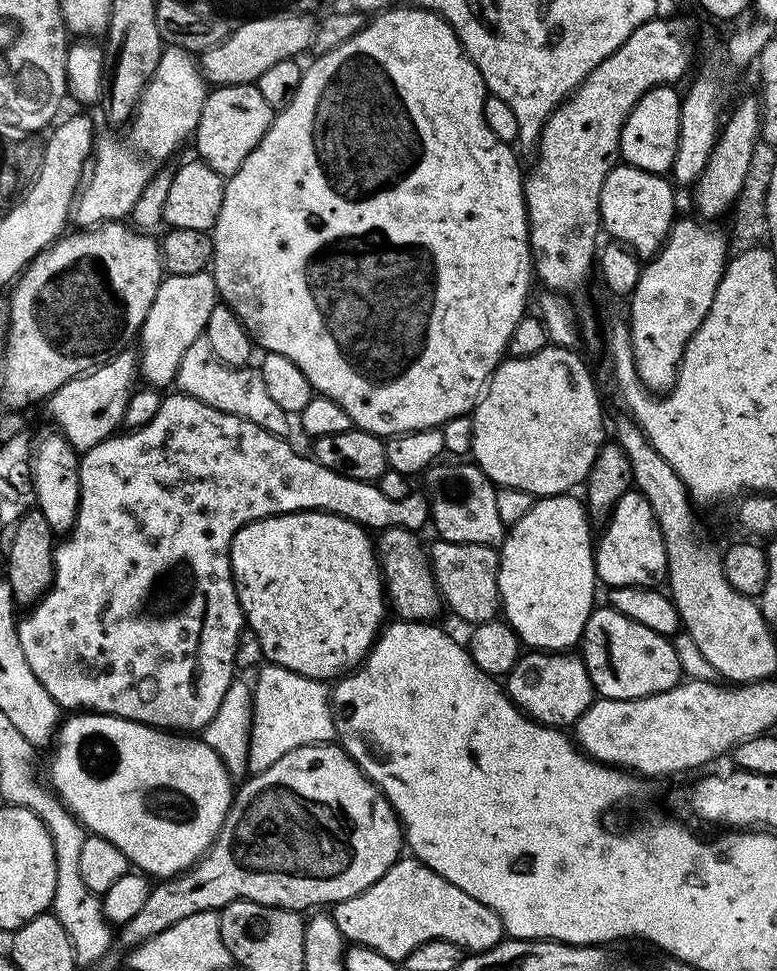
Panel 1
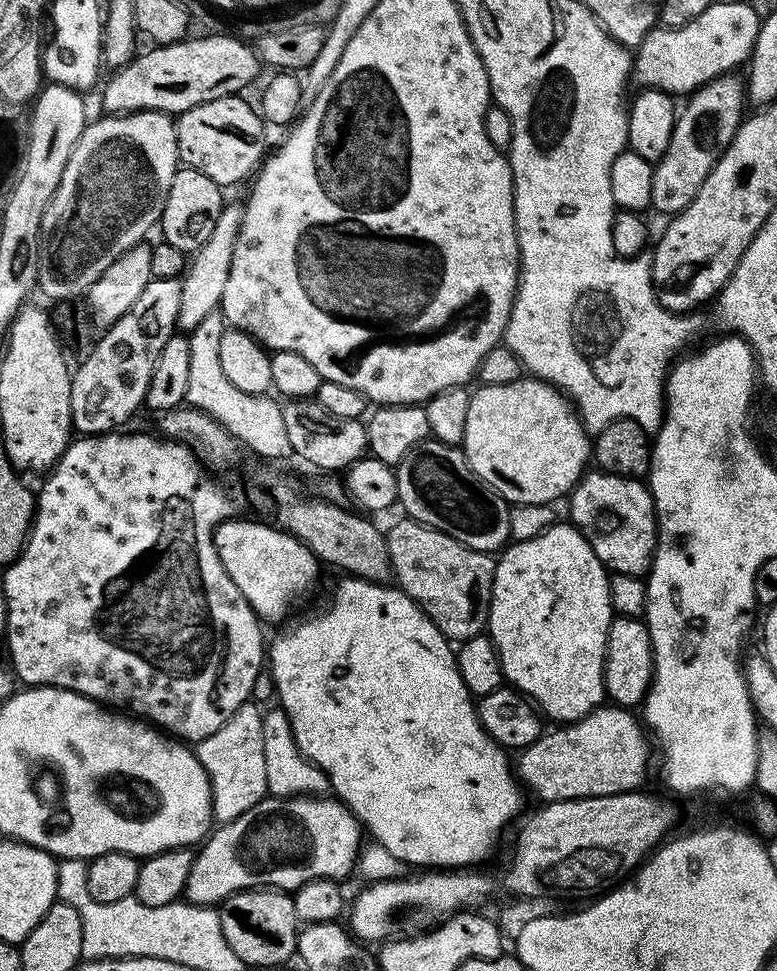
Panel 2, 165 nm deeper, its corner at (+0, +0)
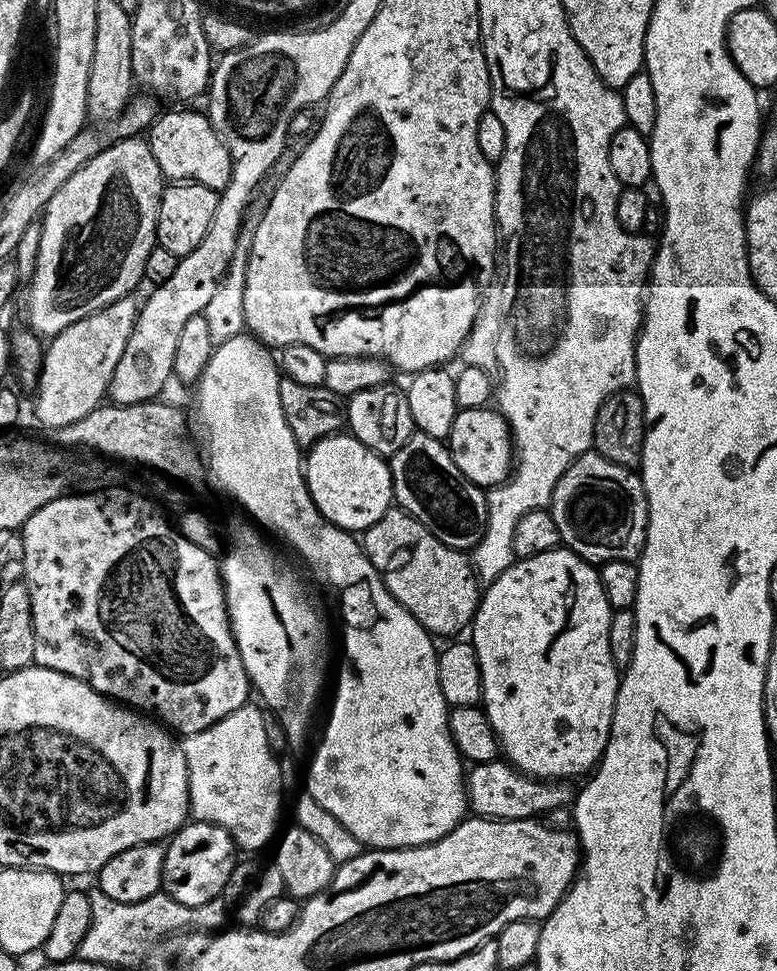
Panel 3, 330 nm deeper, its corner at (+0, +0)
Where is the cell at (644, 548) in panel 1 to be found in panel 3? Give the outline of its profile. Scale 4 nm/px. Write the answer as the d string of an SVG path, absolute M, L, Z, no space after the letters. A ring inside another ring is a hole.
M595 450L583 452L564 471L558 486L554 486L550 511L558 526L561 545L576 552L583 560L596 566L611 560L639 561L644 550L644 539L648 536L648 499L644 493L644 483L633 469L618 466L599 456Z

